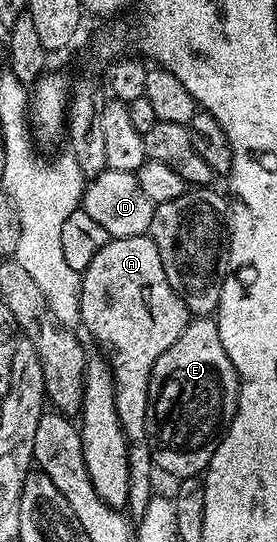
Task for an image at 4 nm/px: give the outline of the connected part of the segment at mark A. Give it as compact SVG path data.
M147 235L128 236L127 238L111 238L104 244L104 248L100 248L100 252L96 252L96 256L92 259L92 264L88 264L88 268L81 271L82 291L80 292L80 322L86 330L102 345L101 353L105 355L110 363L110 369L114 372L114 391L116 392L116 414L120 420L120 428L126 437L126 447L128 448L128 468L130 469L130 487L128 488L128 514L131 519L139 520L144 516L144 510L148 508L152 497L154 482L150 477L156 474L154 464L154 452L152 449L151 439L148 437L148 431L151 429L150 421L150 373L156 364L156 360L160 360L160 356L164 356L164 352L168 352L168 348L172 348L172 344L176 344L176 340L180 340L180 332L184 332L184 328L192 321L192 315L189 308L184 304L184 300L180 300L180 296L172 288L172 284L168 284L168 276L164 276L164 264L160 264L160 252L156 248L156 244Z

